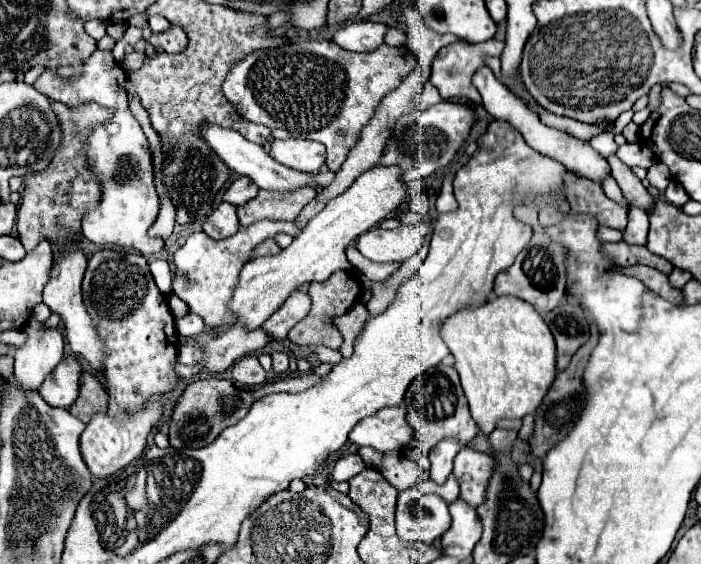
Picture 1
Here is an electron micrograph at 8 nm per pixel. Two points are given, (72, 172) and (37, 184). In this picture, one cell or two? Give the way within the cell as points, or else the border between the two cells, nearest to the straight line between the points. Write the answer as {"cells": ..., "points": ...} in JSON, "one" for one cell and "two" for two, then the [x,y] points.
{"cells":"one","points":[[54,177]]}

